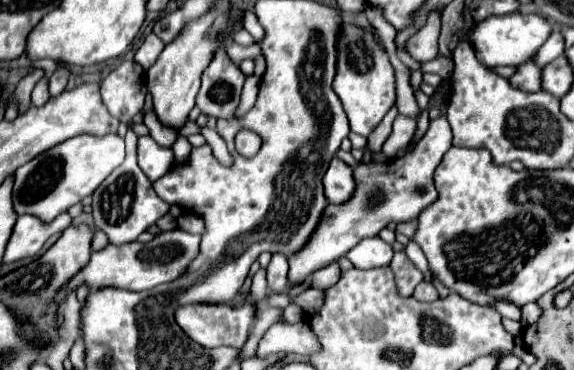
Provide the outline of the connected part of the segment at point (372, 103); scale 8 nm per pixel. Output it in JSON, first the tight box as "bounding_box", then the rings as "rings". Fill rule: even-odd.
{"bounding_box":[332,20,396,138],"rings":[[[344,20],[340,28],[340,40],[336,40],[336,78],[332,82],[334,92],[344,104],[344,110],[350,120],[350,130],[368,138],[368,134],[380,124],[384,114],[396,102],[396,84],[394,84],[394,68],[388,62],[388,54],[380,48],[374,34],[366,28]]]}

